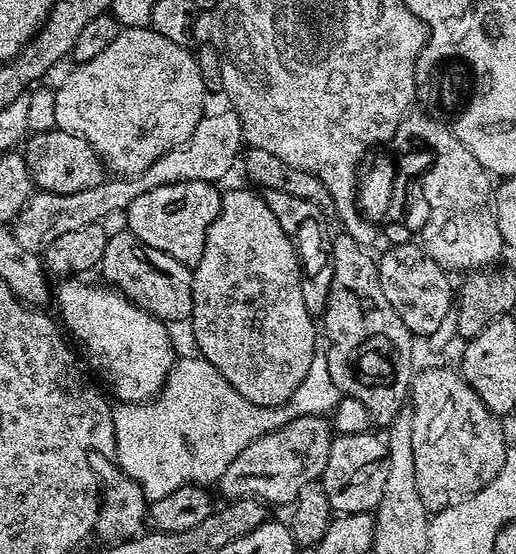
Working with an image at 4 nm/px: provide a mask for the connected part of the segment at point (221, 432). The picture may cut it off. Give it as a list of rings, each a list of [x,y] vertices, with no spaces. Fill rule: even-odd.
[[[316,349],[313,353],[313,361],[309,365],[309,373],[305,373],[305,381],[301,381],[301,385],[297,385],[297,389],[293,389],[293,397],[289,397],[289,401],[285,401],[276,407],[258,407],[253,405],[253,401],[245,401],[245,397],[241,397],[241,393],[237,393],[237,389],[233,389],[233,385],[229,385],[229,381],[225,381],[225,377],[221,377],[221,373],[217,369],[213,369],[213,365],[209,365],[209,361],[202,357],[194,357],[195,359],[180,358],[172,367],[171,372],[167,374],[167,380],[163,383],[163,388],[159,390],[159,394],[154,399],[146,403],[119,403],[111,412],[113,417],[113,429],[115,430],[115,454],[117,466],[123,474],[128,475],[135,484],[143,491],[144,499],[150,501],[160,499],[161,497],[169,497],[169,493],[173,493],[177,489],[188,485],[211,485],[214,484],[228,468],[229,463],[250,442],[256,441],[259,437],[273,433],[274,430],[281,429],[287,422],[293,421],[295,418],[305,417],[306,415],[326,416],[334,411],[335,406],[340,401],[340,393],[337,385],[333,385],[333,377],[329,377],[329,365],[327,364],[326,350]],[[223,403],[235,403],[235,411],[223,411]]]

